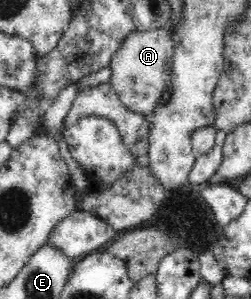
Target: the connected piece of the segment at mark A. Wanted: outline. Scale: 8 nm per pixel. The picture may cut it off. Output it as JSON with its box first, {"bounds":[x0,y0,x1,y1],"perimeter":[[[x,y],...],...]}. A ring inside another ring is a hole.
{"bounds":[109,22,174,115],"perimeter":[[[170,22],[154,30],[133,30],[123,40],[122,46],[111,59],[109,86],[117,93],[127,109],[152,115],[160,105],[163,93],[170,87],[173,75],[174,40],[170,34]]]}

